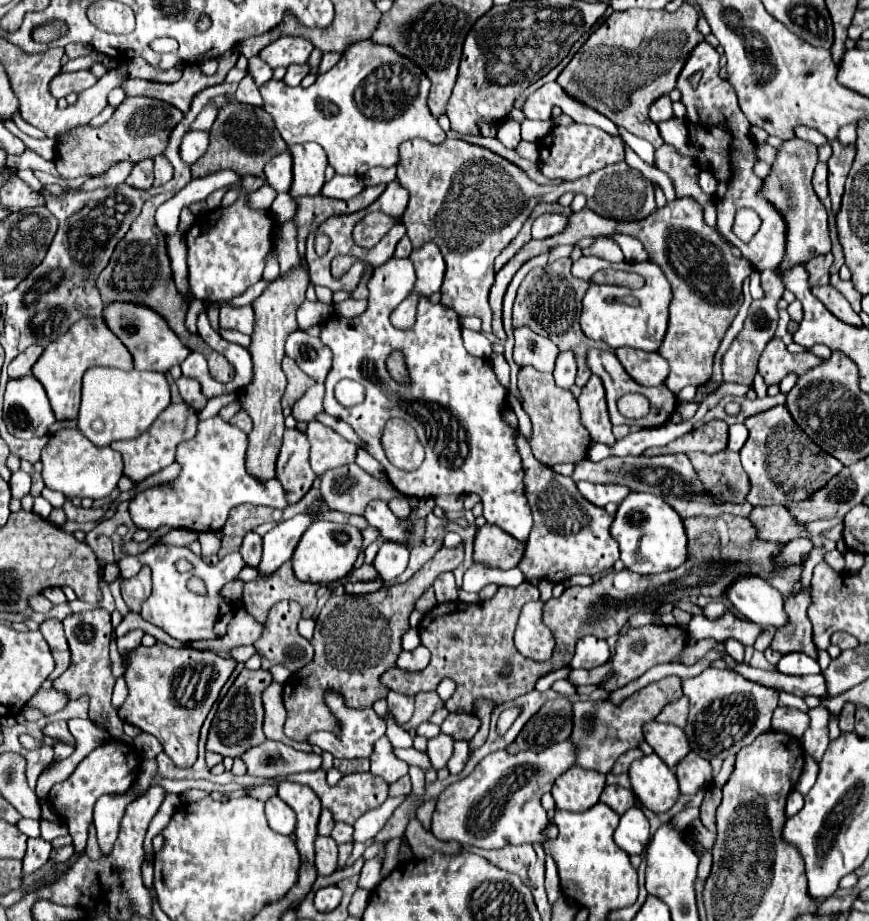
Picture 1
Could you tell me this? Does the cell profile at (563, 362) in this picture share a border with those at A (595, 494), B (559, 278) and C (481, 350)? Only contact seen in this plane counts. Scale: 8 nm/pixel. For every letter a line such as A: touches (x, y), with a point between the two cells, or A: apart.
A: apart
B: touches (574, 362)
C: apart

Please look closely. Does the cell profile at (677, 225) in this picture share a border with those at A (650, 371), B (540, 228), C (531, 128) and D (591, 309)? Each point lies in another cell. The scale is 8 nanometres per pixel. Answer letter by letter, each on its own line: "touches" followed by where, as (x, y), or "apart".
A: touches (667, 365)
B: touches (556, 233)
C: apart
D: touches (670, 299)

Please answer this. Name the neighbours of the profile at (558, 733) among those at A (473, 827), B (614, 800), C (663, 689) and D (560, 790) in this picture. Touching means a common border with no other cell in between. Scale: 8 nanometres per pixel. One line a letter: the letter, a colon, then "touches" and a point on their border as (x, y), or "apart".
A: touches (535, 751)
B: apart
C: touches (572, 719)
D: apart

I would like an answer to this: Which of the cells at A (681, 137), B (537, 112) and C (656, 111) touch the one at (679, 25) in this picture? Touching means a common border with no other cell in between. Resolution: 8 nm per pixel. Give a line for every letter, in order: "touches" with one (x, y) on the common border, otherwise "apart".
A: touches (659, 133)
B: touches (584, 104)
C: touches (651, 104)

